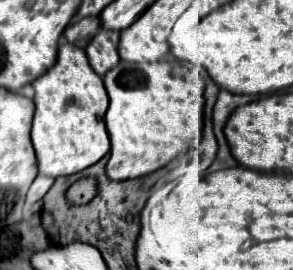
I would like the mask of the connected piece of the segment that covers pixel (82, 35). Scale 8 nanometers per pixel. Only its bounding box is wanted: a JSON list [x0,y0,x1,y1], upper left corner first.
[64,17,100,49]

